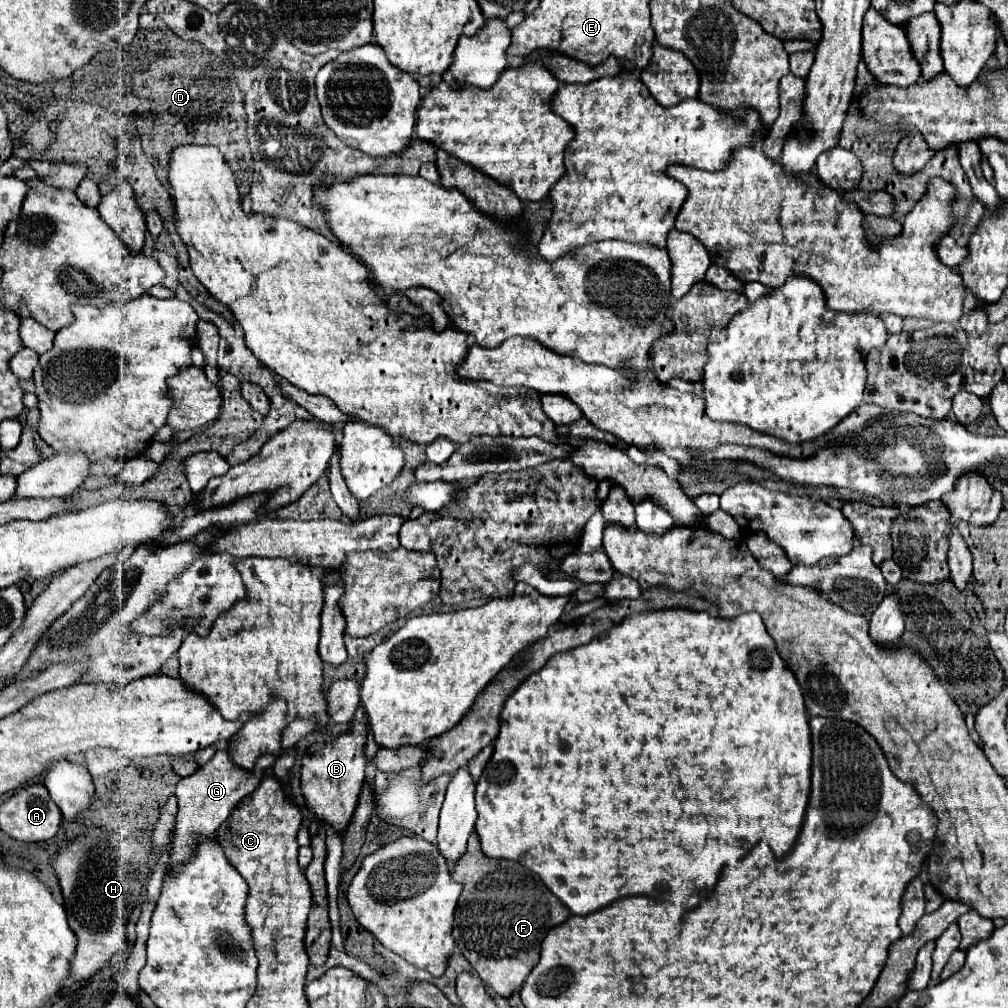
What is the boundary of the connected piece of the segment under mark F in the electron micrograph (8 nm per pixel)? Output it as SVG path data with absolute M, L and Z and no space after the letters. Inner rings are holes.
M472 832L468 840L466 856L462 856L462 860L458 860L458 864L454 866L452 878L464 886L456 906L456 914L454 914L452 936L456 940L456 950L472 964L480 980L492 992L496 992L502 998L510 998L514 992L520 992L528 974L538 964L540 944L546 938L546 934L554 926L566 922L570 918L570 910L542 884L542 880L534 872L524 868L520 862L494 860L484 856L476 832Z

